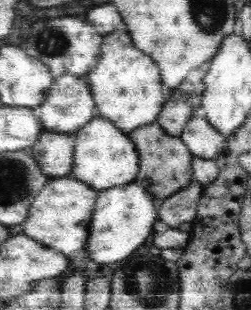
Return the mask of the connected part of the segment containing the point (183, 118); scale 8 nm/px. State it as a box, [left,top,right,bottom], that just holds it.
[155,98,194,137]

